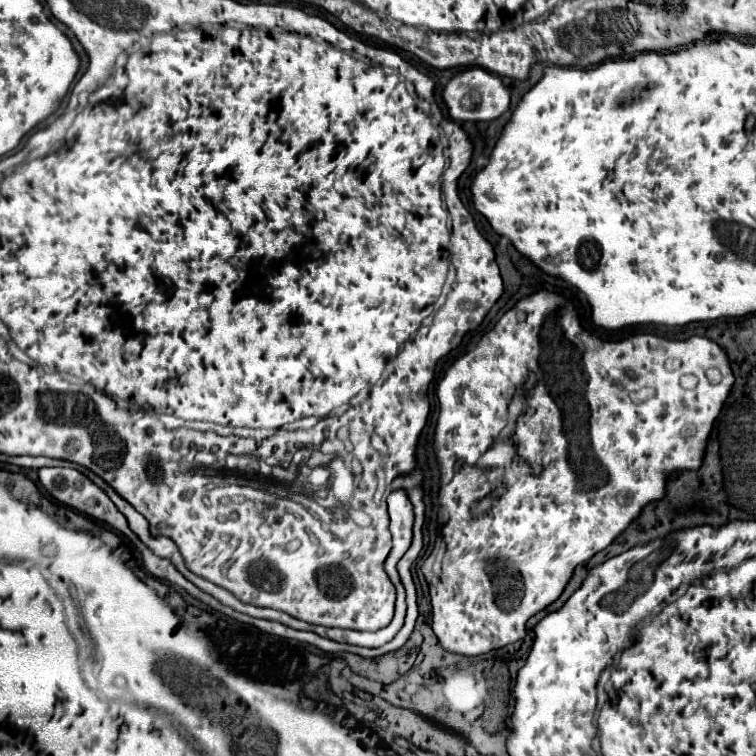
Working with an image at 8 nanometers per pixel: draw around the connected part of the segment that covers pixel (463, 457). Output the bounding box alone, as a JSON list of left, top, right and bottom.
[422,291,734,657]

